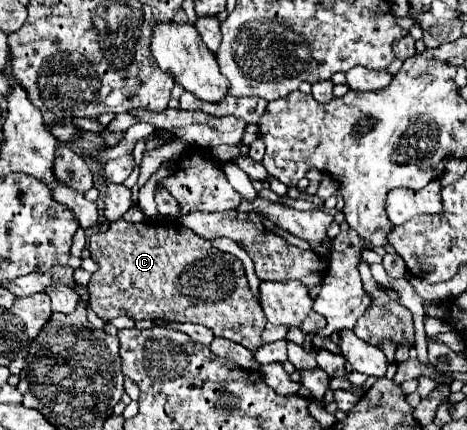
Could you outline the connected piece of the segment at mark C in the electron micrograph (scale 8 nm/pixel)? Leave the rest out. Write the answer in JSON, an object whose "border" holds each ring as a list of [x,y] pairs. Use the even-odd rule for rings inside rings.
{"border":[[[119,219],[111,223],[109,231],[91,235],[89,253],[99,263],[99,271],[95,271],[89,281],[89,305],[99,319],[111,321],[125,315],[133,321],[165,319],[171,323],[199,323],[209,327],[215,337],[227,337],[253,353],[263,345],[261,333],[267,319],[253,293],[249,293],[241,261],[233,255],[221,253],[211,245],[211,241],[199,239],[191,229],[161,223],[127,223]]]}

